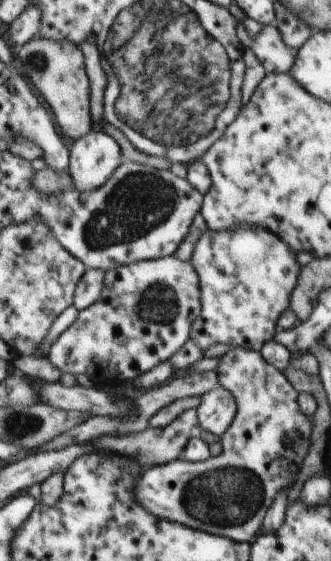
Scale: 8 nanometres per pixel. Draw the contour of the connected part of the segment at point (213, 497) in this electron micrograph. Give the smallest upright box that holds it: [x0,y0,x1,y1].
[135,348,312,544]

